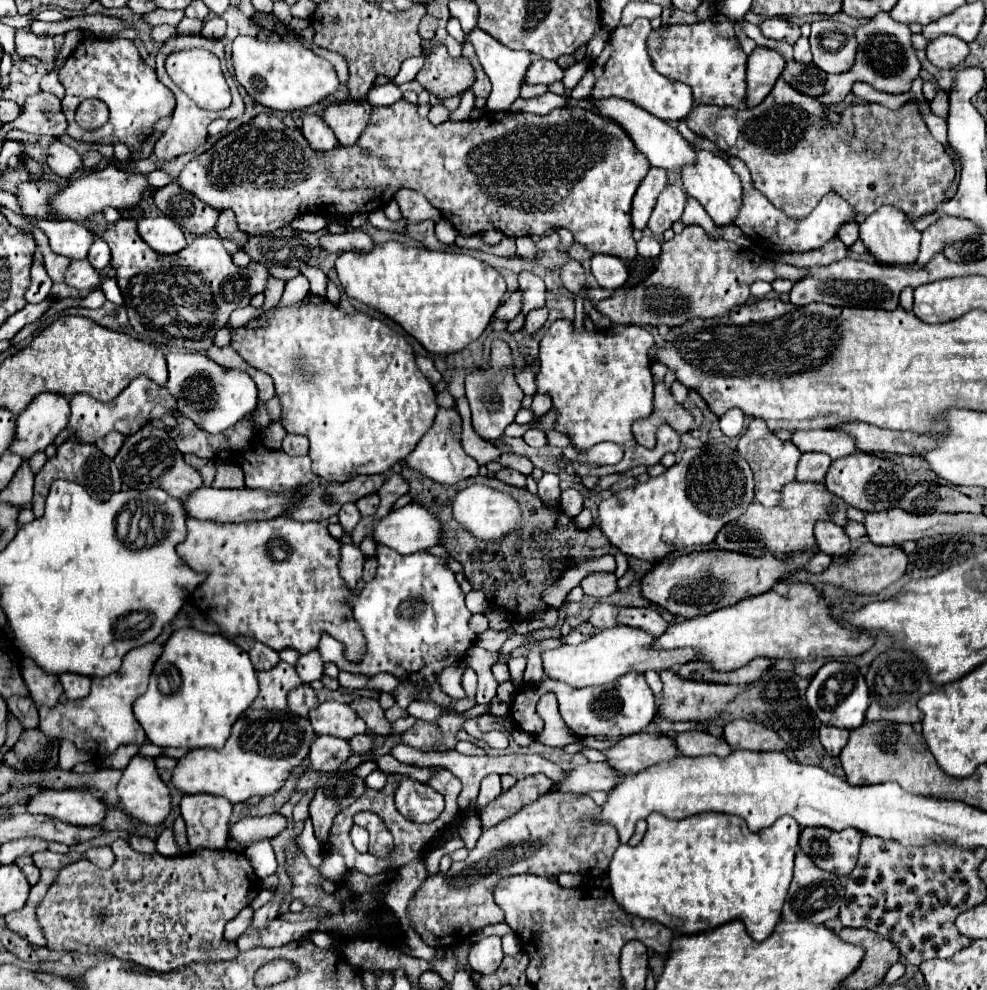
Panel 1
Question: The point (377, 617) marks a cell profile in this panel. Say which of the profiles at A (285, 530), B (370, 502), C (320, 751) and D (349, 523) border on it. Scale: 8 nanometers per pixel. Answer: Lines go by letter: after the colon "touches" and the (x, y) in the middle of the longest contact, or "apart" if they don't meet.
A: touches (359, 628)
B: apart
C: apart
D: apart

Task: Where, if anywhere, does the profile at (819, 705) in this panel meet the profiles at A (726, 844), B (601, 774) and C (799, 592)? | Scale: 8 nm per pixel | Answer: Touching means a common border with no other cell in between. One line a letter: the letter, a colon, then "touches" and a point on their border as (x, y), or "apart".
A: apart
B: apart
C: touches (839, 658)

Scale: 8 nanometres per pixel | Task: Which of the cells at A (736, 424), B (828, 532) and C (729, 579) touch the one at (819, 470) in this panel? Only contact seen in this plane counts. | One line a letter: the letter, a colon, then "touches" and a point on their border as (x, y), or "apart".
A: apart
B: apart
C: apart

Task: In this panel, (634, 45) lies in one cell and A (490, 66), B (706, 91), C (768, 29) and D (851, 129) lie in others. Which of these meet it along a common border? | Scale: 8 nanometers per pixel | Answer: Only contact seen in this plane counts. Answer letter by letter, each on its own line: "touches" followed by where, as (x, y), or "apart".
A: apart
B: touches (661, 73)
C: apart
D: touches (689, 111)

